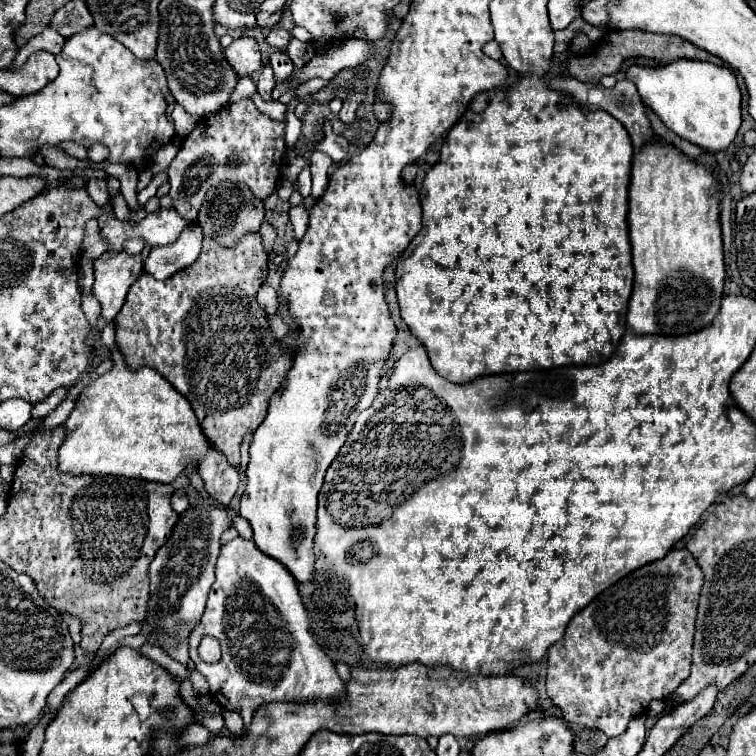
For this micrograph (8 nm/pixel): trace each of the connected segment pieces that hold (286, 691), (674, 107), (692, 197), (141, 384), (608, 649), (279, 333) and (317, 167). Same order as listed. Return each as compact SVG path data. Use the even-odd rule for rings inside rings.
M237 537L221 547L221 555L215 567L215 583L209 593L207 609L203 613L201 623L193 629L189 639L189 655L195 663L195 669L205 675L213 699L227 711L235 711L243 717L245 727L251 725L255 711L265 707L273 701L293 701L293 703L307 703L307 701L333 701L345 695L345 683L337 675L335 663L317 647L309 633L309 619L305 607L299 599L297 581L295 577L275 559L263 555L255 547L253 541ZM203 635L211 635L221 643L221 661L219 663L205 663L199 653L199 641Z
M677 59L669 65L633 65L625 75L635 83L643 103L681 139L717 153L729 147L741 127L741 91L729 67L695 59Z
M647 143L633 157L629 185L629 237L635 285L627 309L627 325L635 335L679 337L709 327L723 299L725 265L719 223L719 187L713 175L693 159L665 143Z
M113 351L115 367L91 381L75 401L65 421L65 439L57 451L57 467L67 475L119 475L153 483L171 483L191 461L201 461L209 449L189 401L155 369L127 371L123 355Z
M671 549L663 559L647 563L581 609L567 625L563 641L549 649L547 695L563 711L569 723L601 729L607 737L625 731L631 717L641 715L651 699L667 699L677 685L689 677L695 611L703 585L703 573L687 549Z
M279 315L269 317L269 325L271 325L271 333L273 333L275 339L283 339L289 333L289 329L291 329L291 325L285 319L281 319Z
M313 151L310 156L311 165L311 177L312 177L312 189L311 195L315 198L321 197L327 186L325 186L325 173L329 169L329 165L333 163L329 155L321 153L321 151Z

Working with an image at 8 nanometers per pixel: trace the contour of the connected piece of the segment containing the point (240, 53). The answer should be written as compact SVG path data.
M253 37L235 39L225 49L225 57L241 77L253 75L263 67L263 57L261 57L259 45L257 45L257 41Z

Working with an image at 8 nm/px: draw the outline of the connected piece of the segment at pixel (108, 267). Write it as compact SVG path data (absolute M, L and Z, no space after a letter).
M107 251L95 259L93 295L101 303L101 317L111 323L125 303L125 295L133 281L143 273L141 257Z

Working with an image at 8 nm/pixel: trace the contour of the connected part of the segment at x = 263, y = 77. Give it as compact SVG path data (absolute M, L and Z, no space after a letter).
M265 65L261 69L261 75L259 75L259 81L257 81L257 89L259 89L259 95L263 99L271 99L271 91L275 87L275 79L273 79L273 71L271 71L271 65Z

